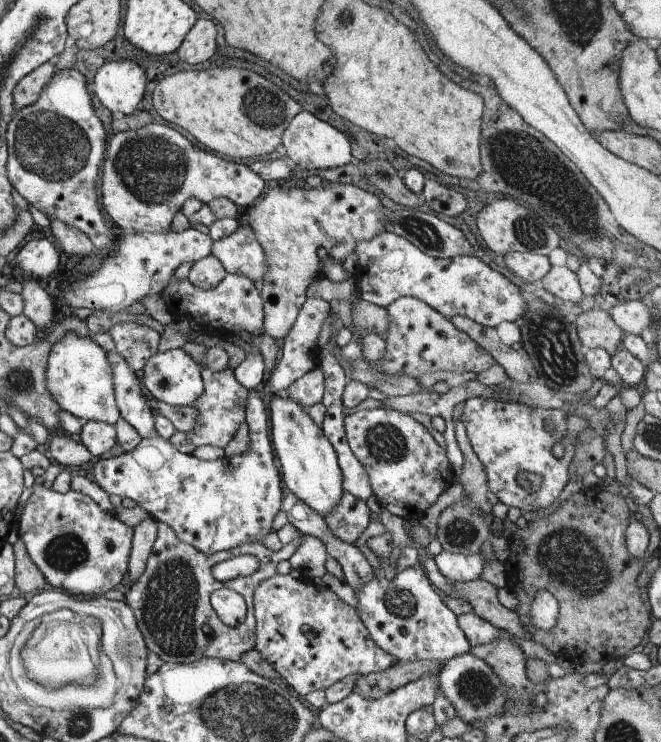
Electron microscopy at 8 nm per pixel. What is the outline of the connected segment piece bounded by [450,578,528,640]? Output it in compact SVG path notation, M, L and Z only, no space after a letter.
M482 578L475 581L450 582L450 584L452 584L452 592L466 599L473 606L473 612L480 618L487 620L497 629L505 629L520 640L528 639L528 634L516 611L504 607L498 601L499 589L494 584Z

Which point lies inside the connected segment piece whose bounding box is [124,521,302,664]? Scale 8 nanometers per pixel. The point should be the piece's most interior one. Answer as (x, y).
(171, 600)

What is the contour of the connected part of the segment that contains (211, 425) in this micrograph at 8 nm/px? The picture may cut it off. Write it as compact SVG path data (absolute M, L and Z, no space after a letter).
M203 366L202 375L206 388L199 400L192 404L196 414L199 414L194 424L196 428L188 430L186 436L195 447L214 446L224 449L228 442L232 442L232 438L236 438L236 434L240 434L240 426L248 422L247 404L250 391L235 377L234 369L226 367L216 372Z

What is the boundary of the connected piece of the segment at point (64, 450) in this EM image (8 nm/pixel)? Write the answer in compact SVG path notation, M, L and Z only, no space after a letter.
M57 436L49 440L48 456L62 466L82 466L92 458L91 451L75 436Z

